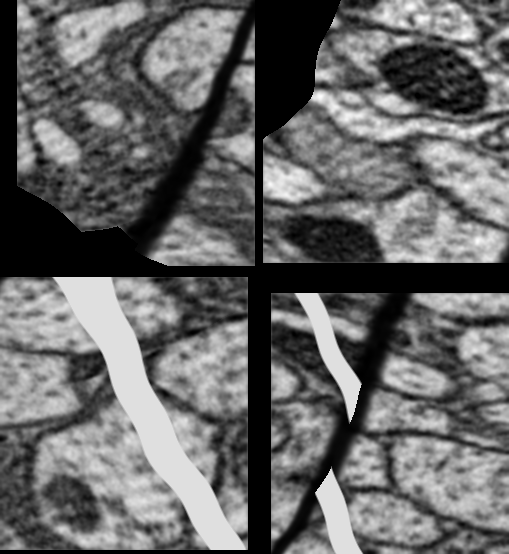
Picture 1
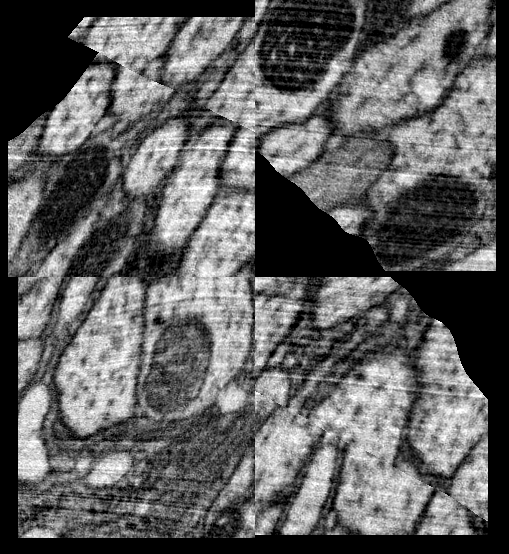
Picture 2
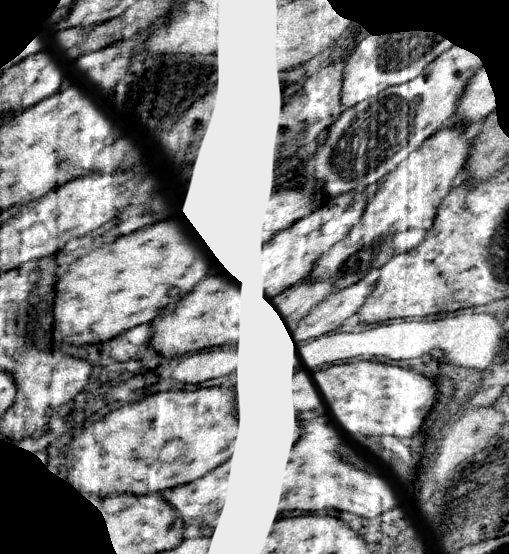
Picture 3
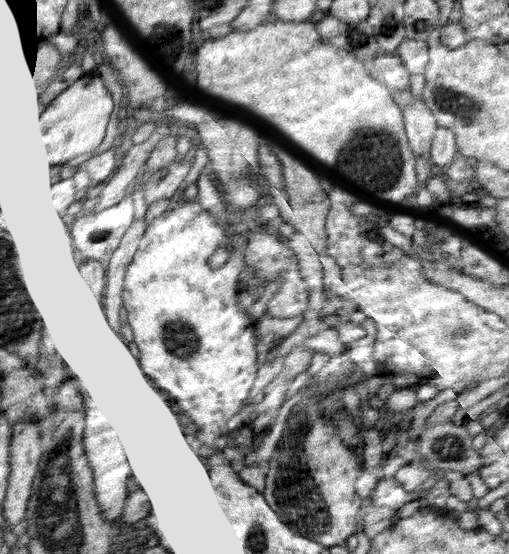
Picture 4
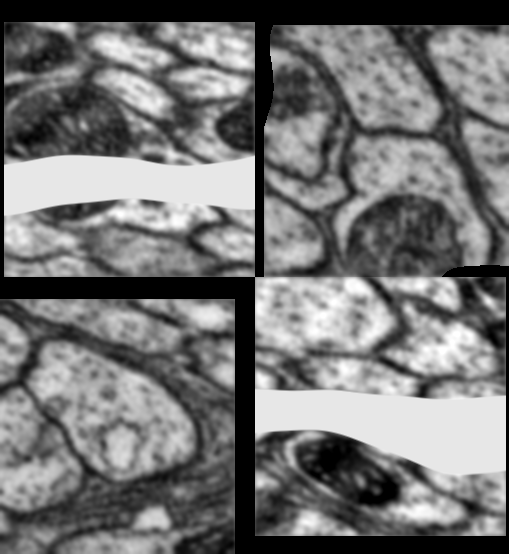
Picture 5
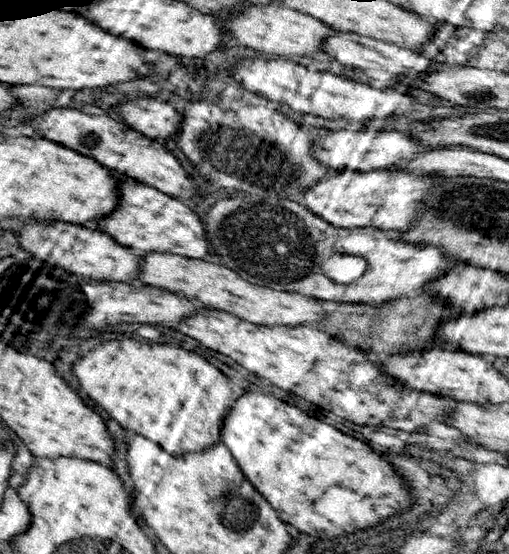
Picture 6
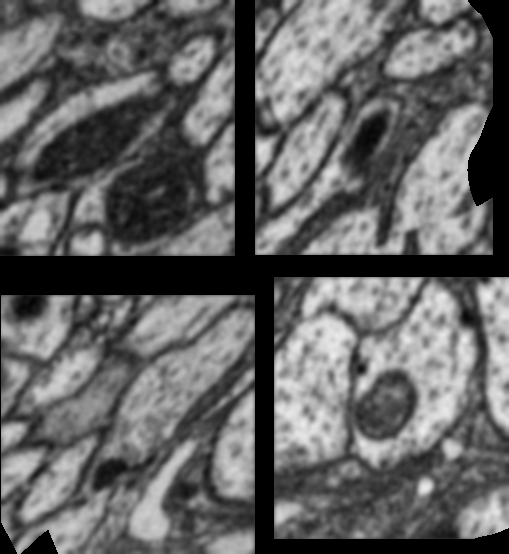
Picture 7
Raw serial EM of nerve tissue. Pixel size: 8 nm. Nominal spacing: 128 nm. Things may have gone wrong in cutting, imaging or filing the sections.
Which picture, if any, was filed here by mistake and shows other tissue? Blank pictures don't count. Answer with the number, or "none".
4

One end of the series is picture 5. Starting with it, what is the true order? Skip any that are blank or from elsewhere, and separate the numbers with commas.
5, 6, 7, 1, 2, 3

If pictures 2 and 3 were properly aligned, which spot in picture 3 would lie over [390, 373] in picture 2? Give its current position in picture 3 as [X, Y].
[111, 463]

